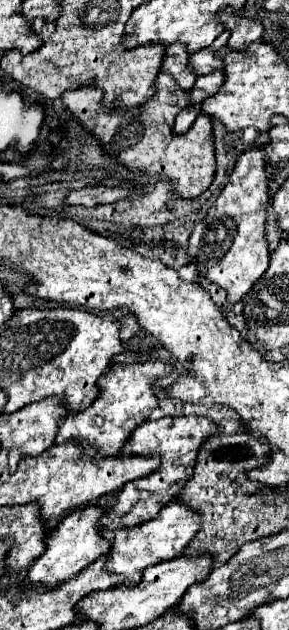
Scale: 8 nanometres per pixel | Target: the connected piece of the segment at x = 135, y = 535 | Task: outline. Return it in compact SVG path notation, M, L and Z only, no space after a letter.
M172 501L154 519L150 519L146 523L140 523L140 525L128 527L128 529L116 529L116 531L110 529L112 553L106 561L106 569L126 575L126 581L134 587L134 583L138 583L138 579L142 579L142 571L146 567L180 557L184 547L200 531L200 525L202 525L200 521L202 519L198 517L198 511L194 511L192 507L188 507L184 503Z

